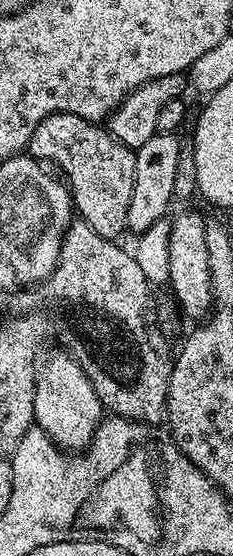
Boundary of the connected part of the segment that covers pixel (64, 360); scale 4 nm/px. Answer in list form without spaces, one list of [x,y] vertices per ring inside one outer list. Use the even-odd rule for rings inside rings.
[[[74,354],[51,355],[45,359],[35,377],[35,423],[60,449],[68,453],[82,452],[91,444],[91,438],[104,418],[105,408]]]

